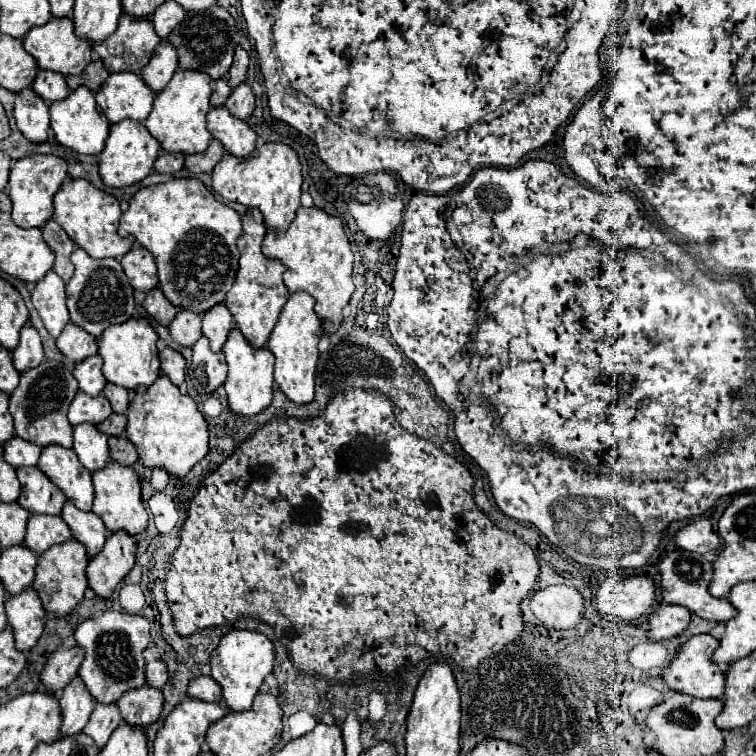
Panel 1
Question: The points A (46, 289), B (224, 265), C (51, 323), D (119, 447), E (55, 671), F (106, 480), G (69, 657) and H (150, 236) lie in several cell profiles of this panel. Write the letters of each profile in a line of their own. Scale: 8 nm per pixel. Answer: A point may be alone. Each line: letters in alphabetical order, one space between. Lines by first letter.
A C
B H
D
E G
F

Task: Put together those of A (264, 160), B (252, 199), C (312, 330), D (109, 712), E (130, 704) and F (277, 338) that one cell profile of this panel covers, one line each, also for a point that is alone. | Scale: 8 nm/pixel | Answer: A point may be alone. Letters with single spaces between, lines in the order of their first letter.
A B
C F
D
E

